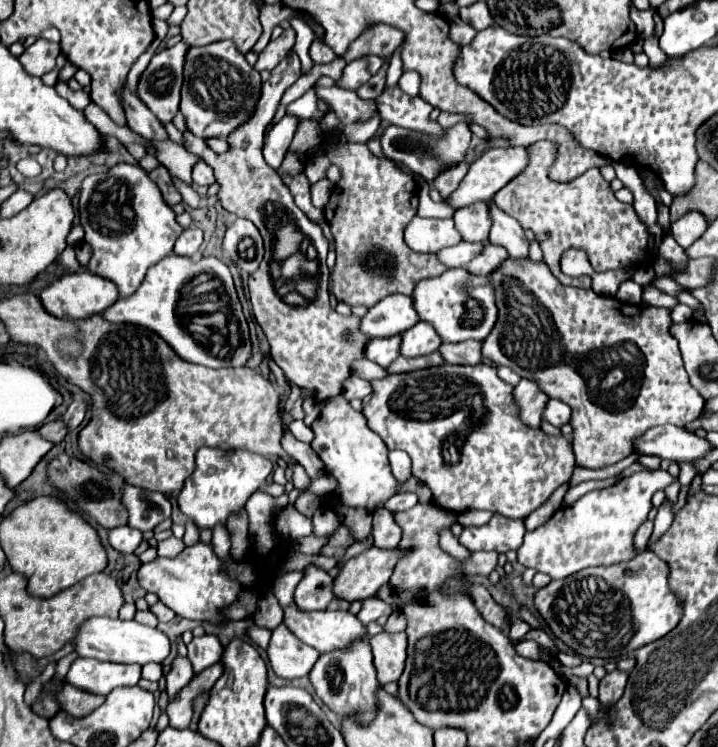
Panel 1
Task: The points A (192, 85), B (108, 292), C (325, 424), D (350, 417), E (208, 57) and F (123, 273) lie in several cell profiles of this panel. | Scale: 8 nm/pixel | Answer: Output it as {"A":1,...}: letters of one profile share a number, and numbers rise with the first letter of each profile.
{"A":1,"B":2,"C":3,"D":3,"E":1,"F":4}

